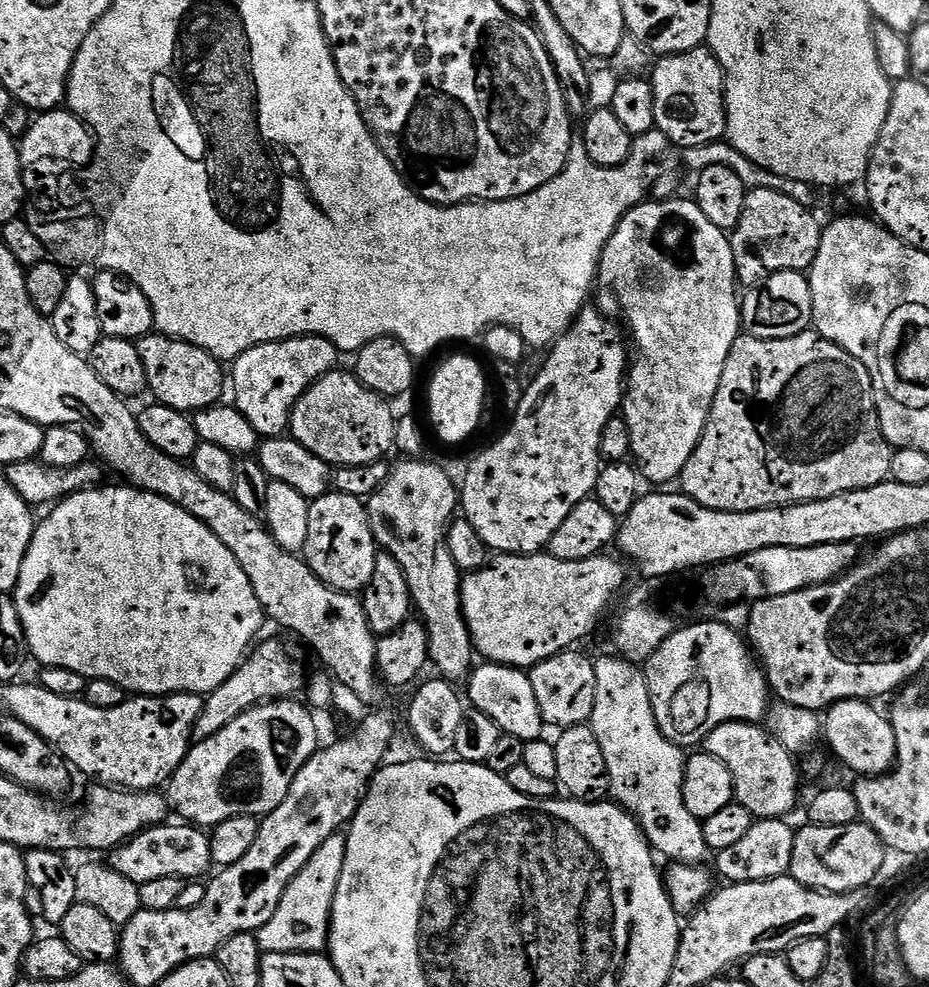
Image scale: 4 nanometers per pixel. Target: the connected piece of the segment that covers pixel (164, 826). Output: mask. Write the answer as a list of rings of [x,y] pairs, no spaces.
[[[165,822],[136,833],[131,840],[119,845],[111,853],[110,865],[118,874],[125,875],[130,882],[142,885],[158,878],[179,876],[185,882],[200,878],[207,868],[213,867],[212,845],[199,827],[187,822]]]

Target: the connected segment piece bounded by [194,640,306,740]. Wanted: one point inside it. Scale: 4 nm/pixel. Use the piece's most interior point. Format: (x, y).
(270, 674)

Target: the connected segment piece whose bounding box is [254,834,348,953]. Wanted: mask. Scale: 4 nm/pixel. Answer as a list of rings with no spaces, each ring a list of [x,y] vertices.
[[[337,834],[326,838],[319,850],[308,859],[308,864],[286,886],[274,916],[254,933],[264,952],[319,952],[328,946],[328,926],[332,917],[332,902],[342,862],[346,854],[347,839]]]

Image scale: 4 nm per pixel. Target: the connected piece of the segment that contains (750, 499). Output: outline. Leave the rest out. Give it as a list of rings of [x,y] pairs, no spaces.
[[[815,330],[799,332],[776,334],[773,335],[776,336],[773,340],[767,340],[764,337],[767,335],[764,334],[752,334],[756,336],[741,334],[737,337],[726,358],[726,366],[722,370],[722,382],[718,386],[716,397],[713,398],[712,406],[708,410],[708,425],[705,426],[704,432],[700,436],[695,455],[690,458],[690,462],[686,462],[686,466],[680,472],[678,484],[683,495],[689,496],[691,500],[696,500],[702,506],[713,510],[742,512],[753,506],[783,506],[803,504],[809,500],[825,500],[843,492],[878,486],[891,477],[893,449],[880,429],[872,379],[866,366],[862,366],[862,362],[858,362],[858,358],[854,358],[854,354],[850,354],[833,340],[827,340],[819,332]]]

